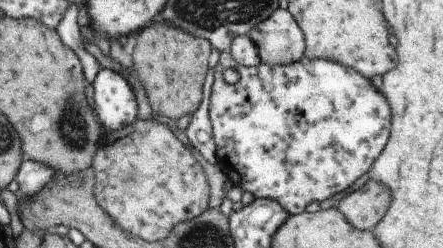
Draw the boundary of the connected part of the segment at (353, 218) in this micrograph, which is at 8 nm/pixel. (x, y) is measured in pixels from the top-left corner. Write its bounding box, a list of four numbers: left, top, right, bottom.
[337,180,391,230]

